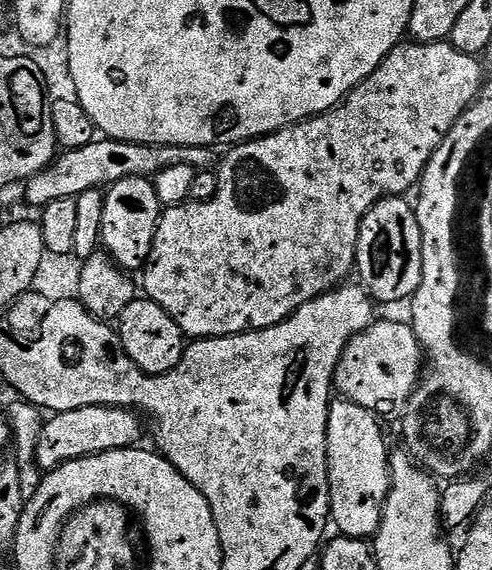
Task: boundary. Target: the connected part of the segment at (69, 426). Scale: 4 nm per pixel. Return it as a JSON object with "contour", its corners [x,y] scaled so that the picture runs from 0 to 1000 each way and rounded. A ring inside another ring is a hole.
{"contour":[[[171,714],[118,721],[89,737],[79,767],[75,812],[85,828],[98,830],[146,805],[268,784],[287,763],[285,740],[289,742],[289,737],[280,723],[258,714]]]}

